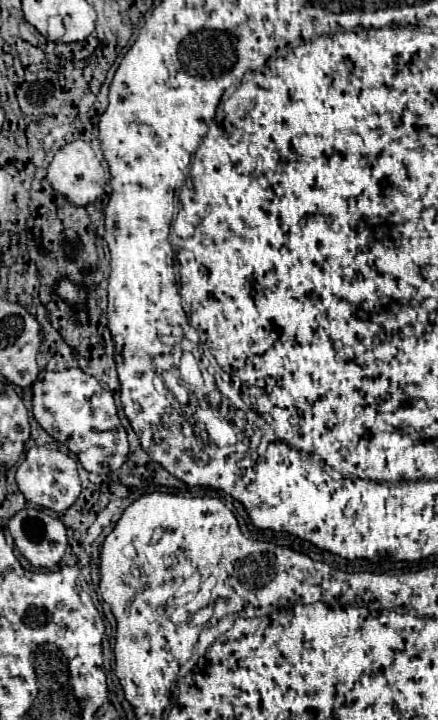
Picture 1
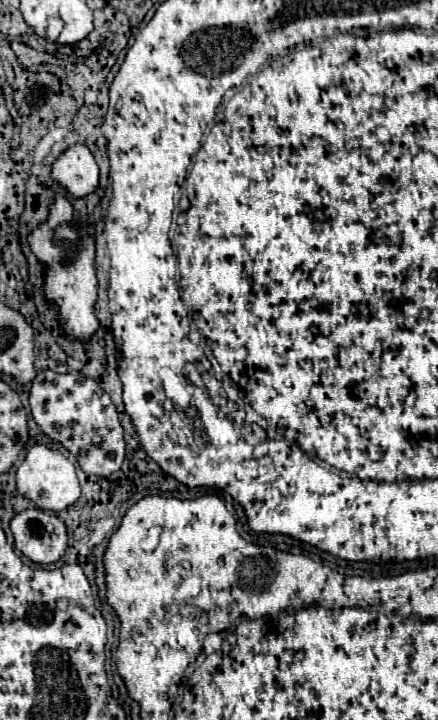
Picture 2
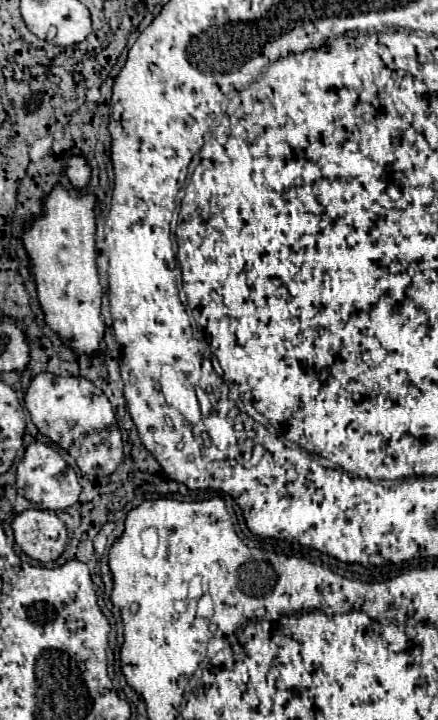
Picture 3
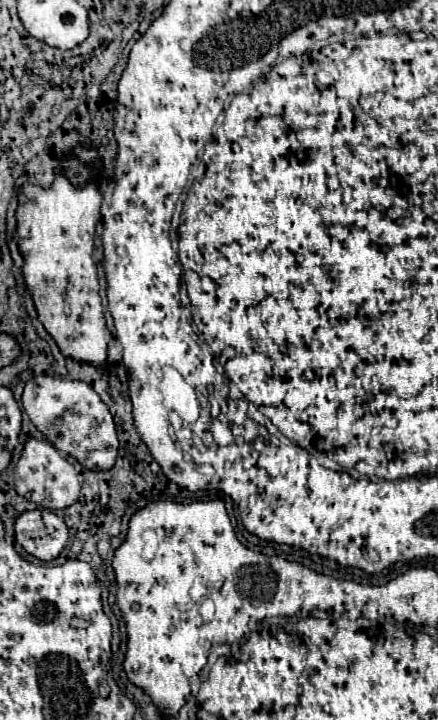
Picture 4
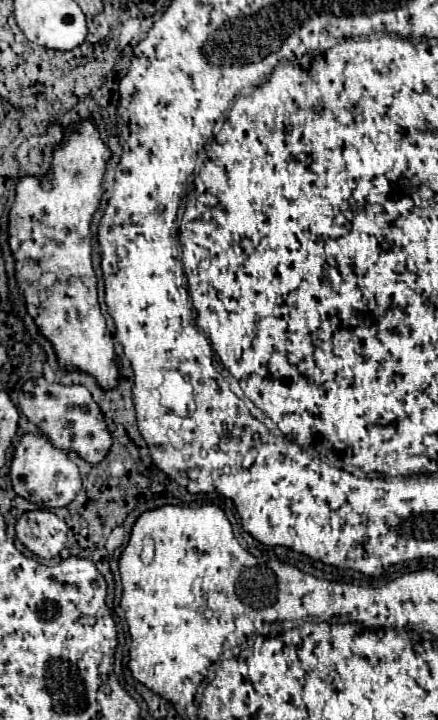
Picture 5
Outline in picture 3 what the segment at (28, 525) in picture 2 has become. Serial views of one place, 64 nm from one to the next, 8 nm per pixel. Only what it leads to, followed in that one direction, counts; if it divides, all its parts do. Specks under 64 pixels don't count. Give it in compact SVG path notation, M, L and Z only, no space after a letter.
M24 510L12 522L16 544L22 552L42 564L58 560L66 548L66 526L50 510Z

